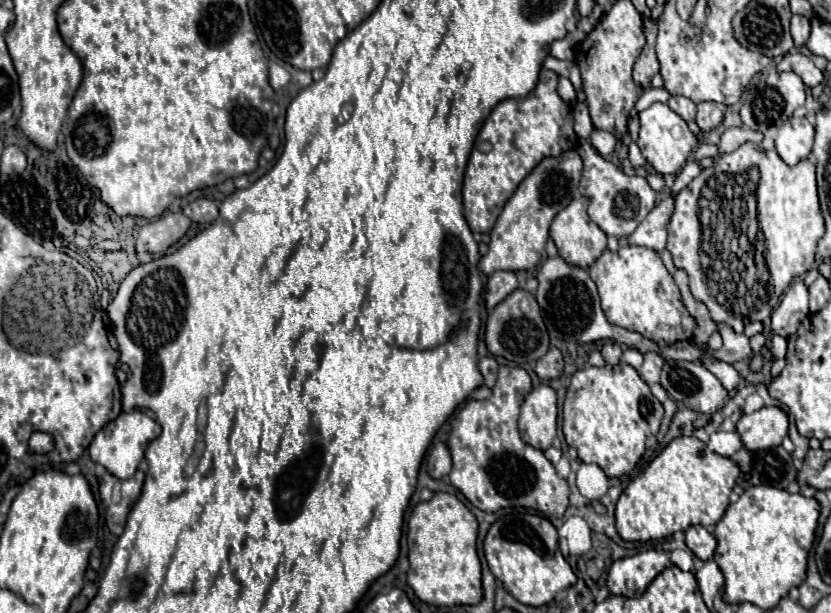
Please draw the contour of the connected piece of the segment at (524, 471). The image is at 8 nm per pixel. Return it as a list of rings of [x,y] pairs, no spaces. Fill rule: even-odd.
[[[500,366],[492,396],[486,400],[468,400],[458,408],[446,440],[452,454],[450,484],[484,512],[524,506],[542,512],[546,518],[562,518],[570,494],[566,480],[556,474],[542,450],[524,444],[518,434],[516,420],[520,404],[530,390],[532,382],[524,368]]]

